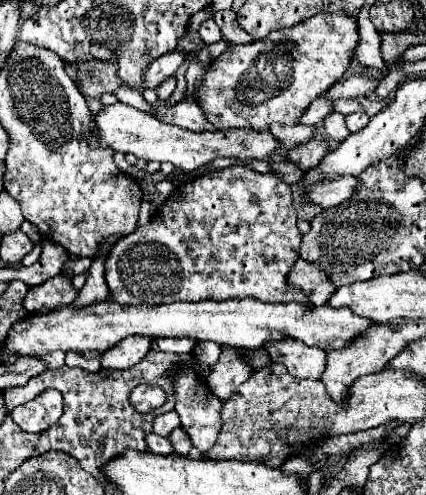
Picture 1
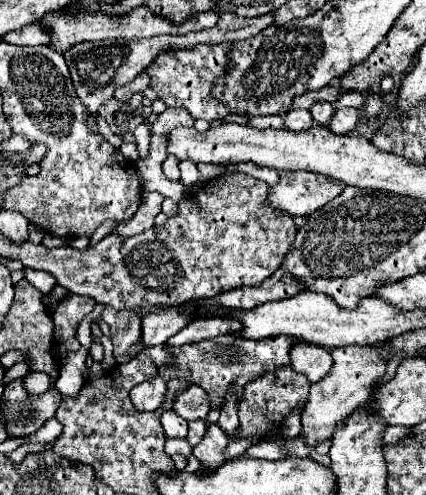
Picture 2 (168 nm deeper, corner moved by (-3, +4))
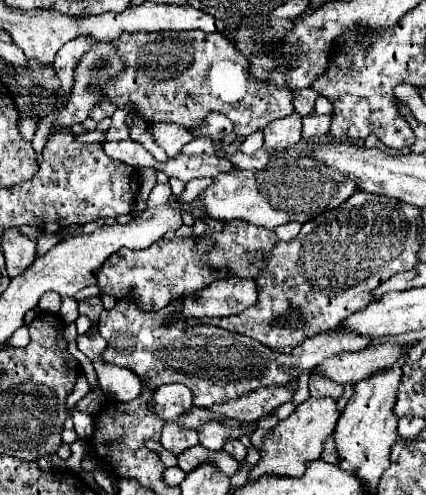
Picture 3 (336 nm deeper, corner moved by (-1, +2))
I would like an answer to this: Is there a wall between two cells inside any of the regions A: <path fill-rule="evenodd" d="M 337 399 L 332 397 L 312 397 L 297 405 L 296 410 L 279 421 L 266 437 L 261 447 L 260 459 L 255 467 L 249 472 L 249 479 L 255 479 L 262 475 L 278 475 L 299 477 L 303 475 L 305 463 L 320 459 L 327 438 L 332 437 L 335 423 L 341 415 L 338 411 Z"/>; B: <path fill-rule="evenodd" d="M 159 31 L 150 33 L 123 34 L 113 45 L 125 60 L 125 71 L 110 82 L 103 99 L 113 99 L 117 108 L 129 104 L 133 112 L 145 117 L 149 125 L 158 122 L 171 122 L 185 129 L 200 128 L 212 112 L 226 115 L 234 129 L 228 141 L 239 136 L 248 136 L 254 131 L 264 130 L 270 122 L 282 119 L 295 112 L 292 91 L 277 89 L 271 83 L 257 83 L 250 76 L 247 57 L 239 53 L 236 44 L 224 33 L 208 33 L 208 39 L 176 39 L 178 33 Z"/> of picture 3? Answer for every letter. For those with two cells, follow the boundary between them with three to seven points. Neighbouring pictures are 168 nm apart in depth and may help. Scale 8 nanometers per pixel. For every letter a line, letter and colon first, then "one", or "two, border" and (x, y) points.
A: one
B: one

